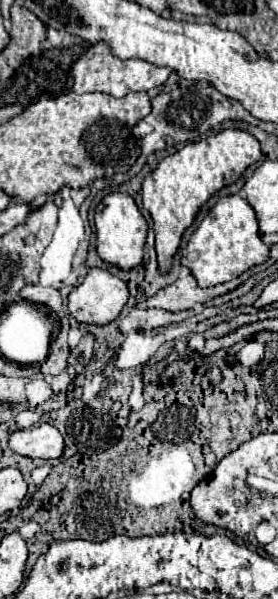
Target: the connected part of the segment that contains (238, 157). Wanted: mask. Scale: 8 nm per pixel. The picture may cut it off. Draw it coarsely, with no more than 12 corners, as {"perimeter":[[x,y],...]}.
{"perimeter":[[247,130],[163,158],[143,180],[161,274],[201,206],[259,158]]}

